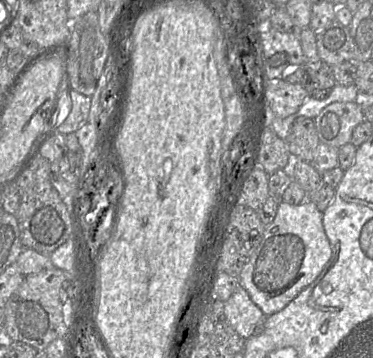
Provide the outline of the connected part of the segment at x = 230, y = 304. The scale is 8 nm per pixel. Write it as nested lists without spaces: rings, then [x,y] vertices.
[[[238,286],[224,302],[224,315],[225,320],[245,340],[263,330],[265,316],[242,287]]]

